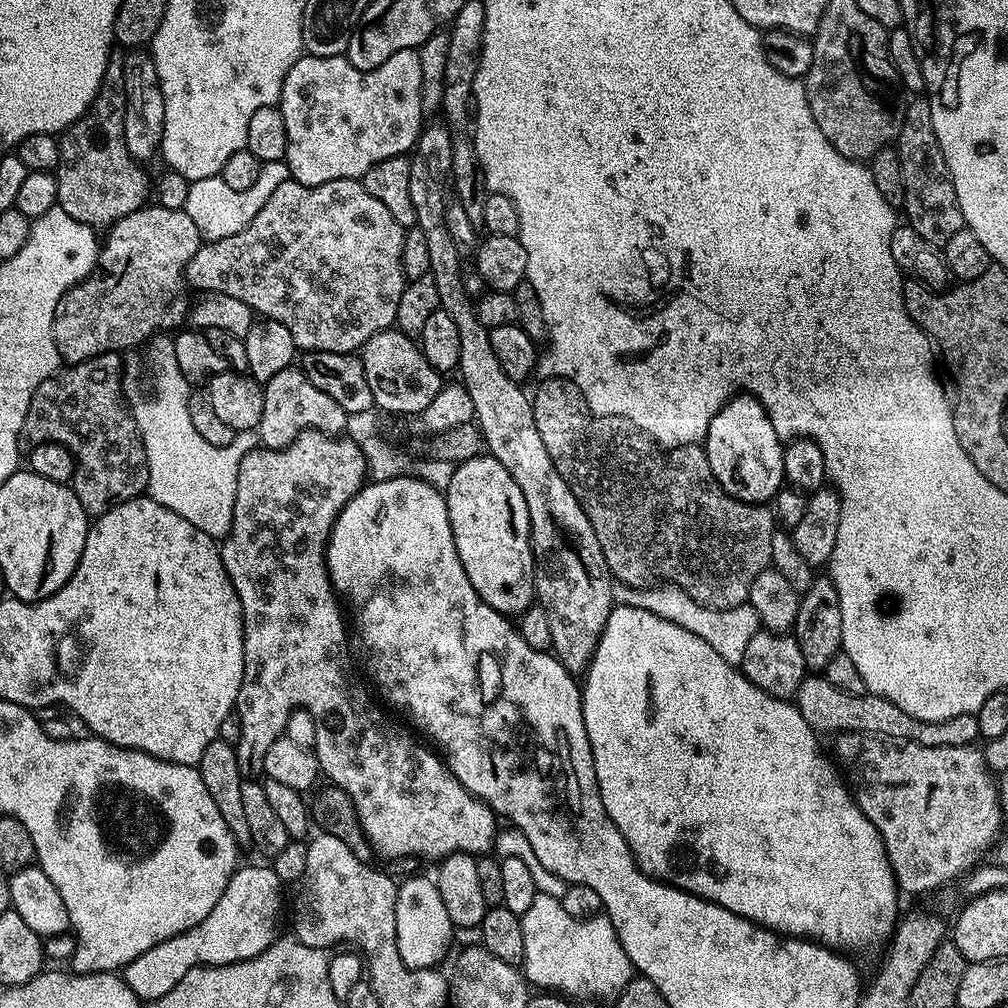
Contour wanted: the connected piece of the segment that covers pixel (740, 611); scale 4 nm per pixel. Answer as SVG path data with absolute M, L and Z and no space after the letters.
M666 582L661 586L663 586L662 592L652 592L656 590L651 587L625 591L626 594L622 597L623 603L650 610L650 614L658 614L658 618L666 618L666 622L674 622L682 626L682 630L698 634L698 638L708 643L721 658L726 658L728 664L739 666L742 658L746 658L746 646L750 643L750 638L754 638L754 634L762 628L758 614L751 604L745 602L735 610L717 610L699 604L697 600L690 598L681 588L671 583Z

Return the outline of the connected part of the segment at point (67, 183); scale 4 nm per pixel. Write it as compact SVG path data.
M108 61L94 102L69 128L58 136L60 165L55 170L59 208L70 218L97 230L107 230L126 214L145 207L150 196L150 176L143 172L141 161L128 153L124 141L124 61Z

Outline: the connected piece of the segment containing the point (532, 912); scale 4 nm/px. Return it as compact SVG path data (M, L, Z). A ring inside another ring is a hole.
M537 892L530 910L520 917L524 963L522 971L529 985L551 990L565 997L615 997L634 979L634 969L614 926L603 914L579 920L562 910L559 899Z

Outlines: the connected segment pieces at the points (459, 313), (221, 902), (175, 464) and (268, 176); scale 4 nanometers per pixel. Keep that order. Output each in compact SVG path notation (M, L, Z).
M443 123L432 124L420 133L420 137L416 140L416 146L410 153L410 198L414 201L414 214L416 215L415 227L422 230L422 234L426 238L426 247L430 253L430 266L428 267L428 275L434 278L434 286L438 286L438 298L440 299L440 308L450 314L450 318L454 318L454 323L458 325L458 339L462 341L462 354L460 355L459 375L462 377L462 383L470 394L474 402L474 410L476 411L474 420L479 424L480 432L484 435L484 443L487 451L498 462L502 462L502 466L506 466L506 470L510 470L510 474L518 486L522 490L522 494L526 498L526 508L530 514L530 534L532 535L532 557L534 558L534 566L536 567L536 600L544 609L546 614L550 614L550 638L552 639L551 651L556 659L562 662L562 666L568 672L573 674L583 674L588 671L588 663L592 660L594 650L598 646L598 642L602 638L602 630L606 626L606 622L610 618L614 607L612 601L612 584L614 585L614 577L612 571L606 566L606 558L602 554L602 546L598 546L598 538L594 538L594 526L590 526L590 518L586 518L586 514L582 510L582 506L578 502L578 498L574 498L574 494L570 490L570 486L566 486L566 482L562 478L562 474L558 474L558 470L554 466L554 462L550 458L550 454L546 450L546 446L542 442L542 434L538 434L538 422L534 422L534 410L532 409L532 401L529 393L524 393L521 381L510 378L510 374L506 374L506 370L502 370L502 366L498 362L498 357L494 355L494 349L490 347L490 334L485 324L478 318L476 313L476 305L473 297L468 297L468 288L464 285L464 268L462 257L458 246L454 246L454 237L450 234L450 226L446 224L446 210L450 203L450 193L453 191L454 184L452 179L452 136Z
M252 864L249 868L237 867L226 890L222 890L222 898L218 898L218 902L214 902L214 910L210 910L210 914L206 914L206 918L202 918L202 922L198 922L198 926L190 926L190 930L186 930L182 934L178 934L174 938L166 938L166 942L158 942L158 946L150 946L150 950L146 950L146 954L138 954L138 958L134 958L134 962L130 962L122 969L126 986L130 986L130 990L134 990L134 994L141 1002L151 1002L170 994L170 990L174 990L176 983L192 968L213 968L223 964L237 964L262 954L281 935L280 915L283 912L285 915L286 912L284 888L285 885L278 878L278 874L274 874L274 870L270 866L264 865L263 868L260 864Z
M157 334L147 341L147 348L148 368L152 371L152 396L146 397L144 405L134 412L146 450L147 495L154 502L174 510L174 514L182 514L182 518L198 526L198 530L214 538L223 538L228 535L232 525L234 494L238 494L238 466L244 454L257 447L257 433L239 433L238 446L210 446L210 442L206 442L206 438L194 430L194 422L190 422L188 407L194 388L182 370L178 370L173 337Z
M278 160L261 163L258 179L254 181L254 186L250 186L250 190L233 190L231 186L226 186L223 175L193 180L190 183L190 194L186 194L186 206L183 210L190 214L194 226L198 226L205 241L221 240L250 226L250 222L254 222L254 214L258 214L258 210L266 206L266 198L270 198L270 194L274 194L274 190L278 190L278 186L289 179L287 163Z

